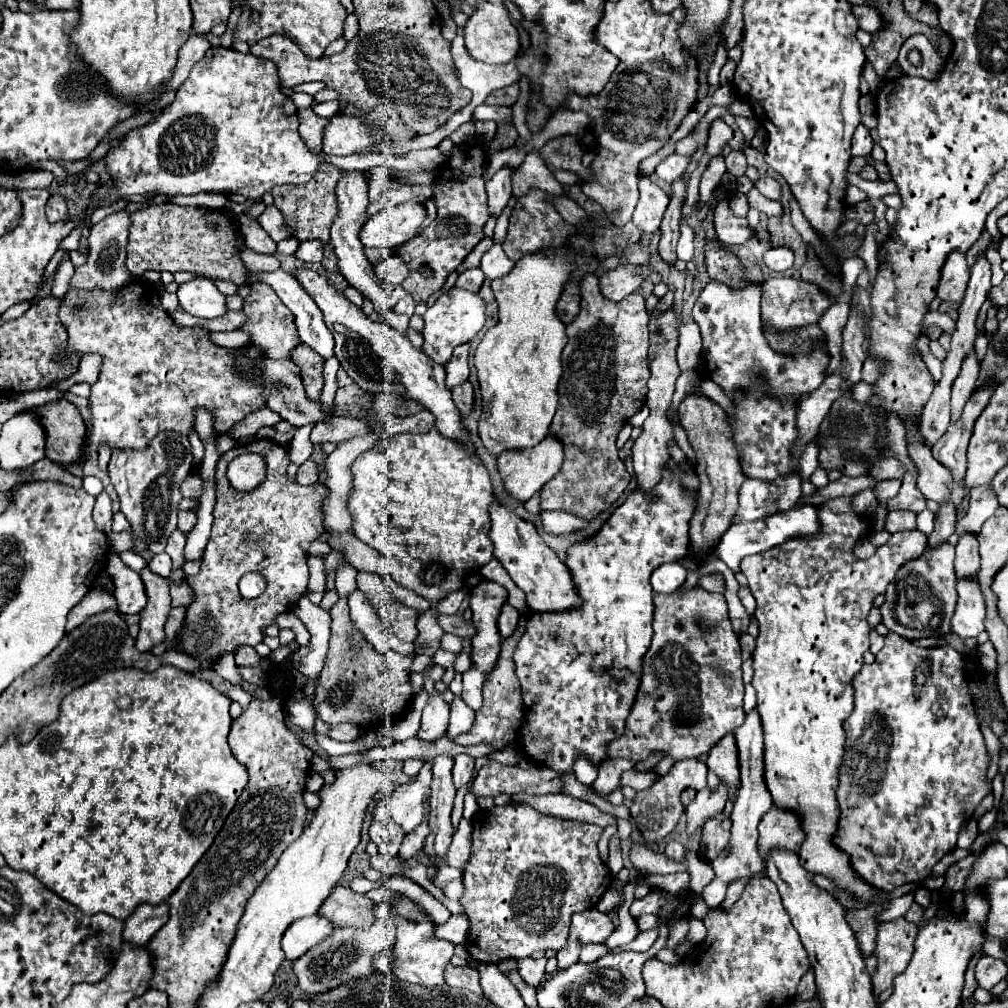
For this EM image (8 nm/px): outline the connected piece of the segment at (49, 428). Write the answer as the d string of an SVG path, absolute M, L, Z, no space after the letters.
M68 400L34 408L46 430L46 458L58 464L76 464L84 458L86 426L80 410Z

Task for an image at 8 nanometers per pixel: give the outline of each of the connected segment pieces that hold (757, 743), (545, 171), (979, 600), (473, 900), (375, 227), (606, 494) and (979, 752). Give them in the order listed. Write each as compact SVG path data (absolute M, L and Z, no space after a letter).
M750 710L746 714L746 722L734 730L734 738L736 738L736 744L738 744L738 758L740 758L740 778L742 778L742 786L740 786L740 792L738 792L738 798L734 802L734 810L732 810L732 834L730 834L730 842L728 842L728 854L724 856L724 850L722 854L718 854L714 858L714 872L716 872L716 878L704 888L702 896L706 900L708 906L720 906L726 898L726 884L730 884L732 880L738 880L738 878L744 878L744 876L754 876L758 872L764 870L764 860L760 858L758 854L758 848L756 848L756 842L758 842L758 824L762 820L762 816L772 808L772 796L766 788L766 782L764 782L764 732L762 732L762 720L760 720L760 714L758 710Z
M532 150L526 154L524 162L514 170L512 180L514 180L512 188L516 198L522 198L532 188L544 190L548 194L564 194L564 188L554 180L550 168L546 166L546 160L540 156L538 150Z
M978 576L962 578L956 584L958 604L952 616L952 632L962 638L976 638L984 630L986 600Z
M522 802L478 810L472 826L472 858L464 868L464 896L460 900L470 920L466 940L470 956L478 962L500 962L504 958L526 958L536 950L560 950L568 940L572 914L594 908L610 888L612 874L598 856L602 828L546 816Z
M402 202L394 208L374 214L360 230L360 240L364 246L396 248L418 232L422 222L428 218L426 206L422 202Z
M588 274L582 280L582 310L578 318L568 324L568 344L562 352L564 374L558 386L560 404L556 416L552 420L550 430L564 442L564 464L560 472L546 482L542 488L542 510L564 510L578 518L592 520L606 508L610 508L626 490L632 476L626 476L626 466L618 456L616 436L622 426L644 406L646 402L646 382L650 378L650 316L644 306L644 298L640 294L630 294L622 302L612 302L600 292L600 278L596 274Z
M890 632L886 636L884 648L876 654L874 664L862 668L858 674L856 682L856 692L854 692L854 712L850 718L844 722L846 726L846 754L844 754L844 764L840 772L840 786L838 786L838 802L842 808L840 814L840 826L838 834L834 836L834 844L842 848L844 852L850 854L854 870L872 886L884 892L892 892L894 888L906 884L906 882L918 882L930 876L934 864L946 856L958 840L958 832L966 820L972 818L976 806L992 792L992 784L988 782L988 766L990 766L990 756L986 752L984 736L980 732L978 720L974 718L974 710L970 706L970 698L966 698L966 680L962 676L962 656L950 648L950 646L940 646L940 648L922 648L916 646L914 642Z

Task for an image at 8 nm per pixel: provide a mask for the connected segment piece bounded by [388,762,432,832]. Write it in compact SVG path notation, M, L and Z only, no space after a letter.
M426 762L418 774L408 786L400 786L390 794L390 814L396 824L404 828L404 832L412 832L426 814L426 798L430 792L430 780L432 780L432 764Z

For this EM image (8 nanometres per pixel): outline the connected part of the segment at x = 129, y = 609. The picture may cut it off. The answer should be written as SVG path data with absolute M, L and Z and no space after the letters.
M116 552L108 554L108 564L106 570L112 574L114 578L114 596L118 600L118 608L124 614L138 614L148 598L144 592L144 584L140 580L140 574L130 570Z

